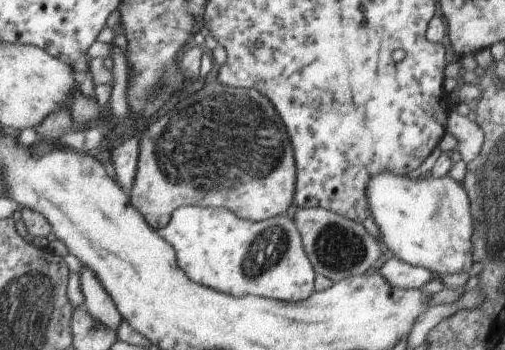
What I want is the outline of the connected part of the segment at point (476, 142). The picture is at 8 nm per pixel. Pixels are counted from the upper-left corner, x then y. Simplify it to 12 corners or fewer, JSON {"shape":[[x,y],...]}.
{"shape":[[453,112],[447,130],[465,164],[484,144],[483,131]]}

